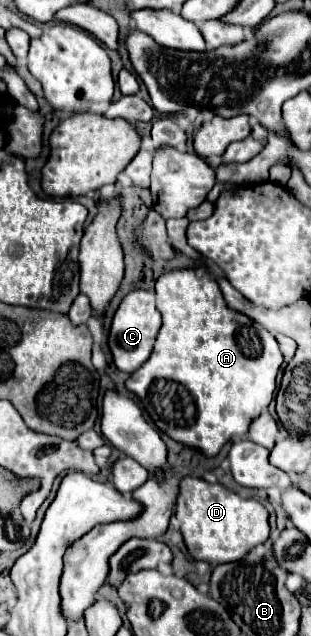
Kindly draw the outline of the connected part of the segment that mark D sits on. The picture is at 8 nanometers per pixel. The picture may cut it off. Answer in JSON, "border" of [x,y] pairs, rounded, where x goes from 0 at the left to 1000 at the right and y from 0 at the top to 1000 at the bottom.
{"border":[[[633,750],[582,753],[563,810],[582,819],[582,838],[608,873],[678,888],[768,882],[788,869],[801,869],[820,857],[859,851],[865,844],[865,810],[826,785],[781,785],[711,759],[678,763]]]}

